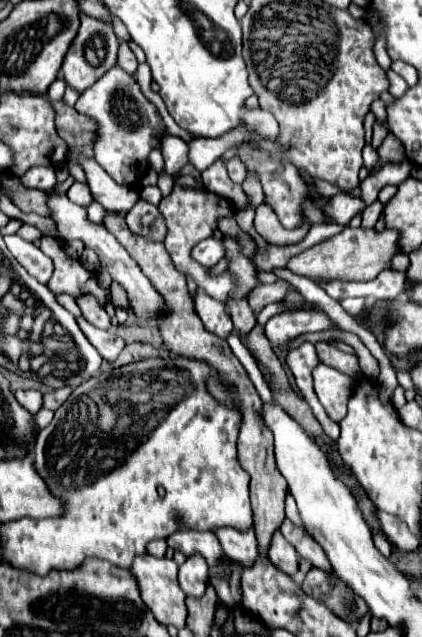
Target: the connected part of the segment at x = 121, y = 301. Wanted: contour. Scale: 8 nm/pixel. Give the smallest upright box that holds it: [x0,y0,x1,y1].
[112,282,128,309]

